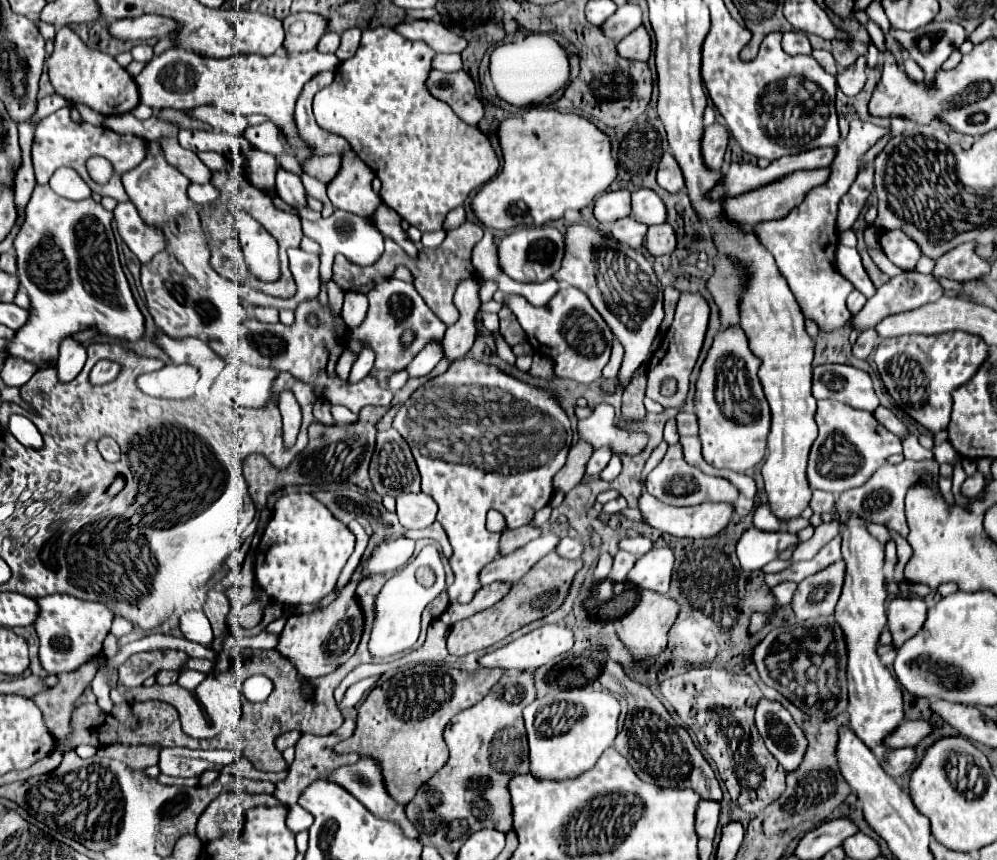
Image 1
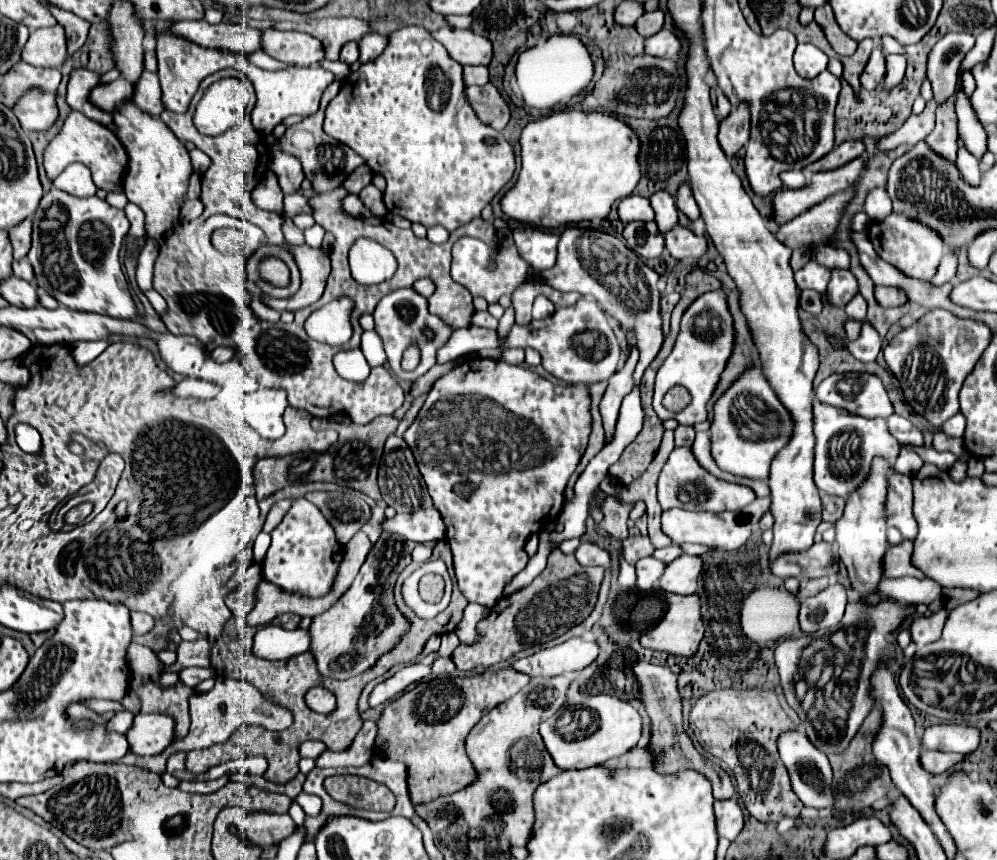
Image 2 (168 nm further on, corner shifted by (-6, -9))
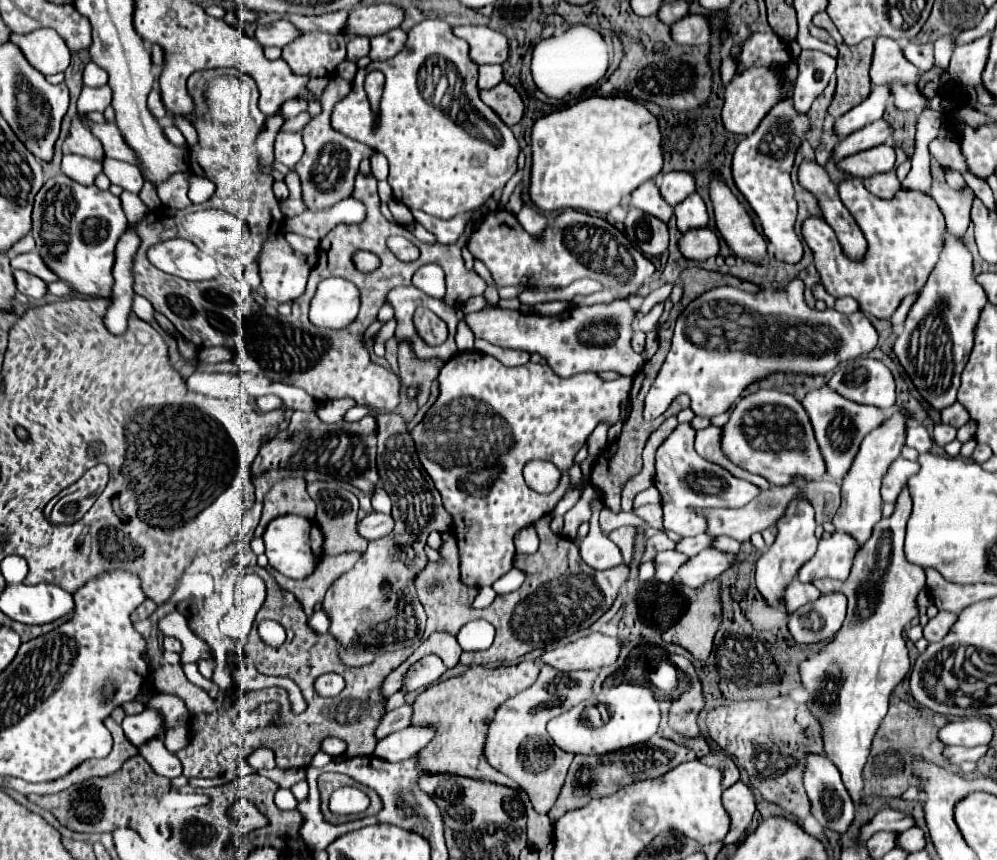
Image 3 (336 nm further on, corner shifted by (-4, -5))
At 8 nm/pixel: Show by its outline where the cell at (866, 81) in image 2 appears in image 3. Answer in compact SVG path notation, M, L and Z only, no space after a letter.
M877 38L873 50L873 62L869 70L871 84L889 84L901 80L905 86L915 88L919 70L907 62L901 54L899 42L891 38Z

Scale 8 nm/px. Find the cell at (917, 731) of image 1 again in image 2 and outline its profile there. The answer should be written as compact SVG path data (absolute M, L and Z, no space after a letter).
M935 724L925 728L921 739L922 752L947 752L967 756L977 750L981 742L981 732L971 726L961 724Z

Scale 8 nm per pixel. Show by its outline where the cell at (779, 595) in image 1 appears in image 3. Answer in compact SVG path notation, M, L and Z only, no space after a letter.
M903 488L891 518L883 518L875 526L869 542L857 552L849 578L845 582L837 582L837 580L813 580L811 582L822 594L831 592L831 590L839 590L849 600L845 624L837 630L833 640L825 644L823 650L819 650L815 656L801 660L799 676L801 676L803 688L813 696L807 702L807 708L821 724L823 752L839 768L843 776L843 784L855 802L859 802L859 792L863 788L861 770L863 770L863 764L867 762L873 734L887 714L889 694L909 672L909 656L907 656L907 646L903 640L903 628L919 614L917 594L925 588L925 570L921 566L909 564L903 554L905 528L907 528L909 516L911 516L911 498L909 498L907 488Z

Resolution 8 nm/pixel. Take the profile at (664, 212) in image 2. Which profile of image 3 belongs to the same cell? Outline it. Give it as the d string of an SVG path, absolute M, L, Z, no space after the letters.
M669 172L663 176L659 192L663 200L671 208L675 208L677 204L681 204L681 200L685 200L691 192L695 192L695 180L687 172Z

